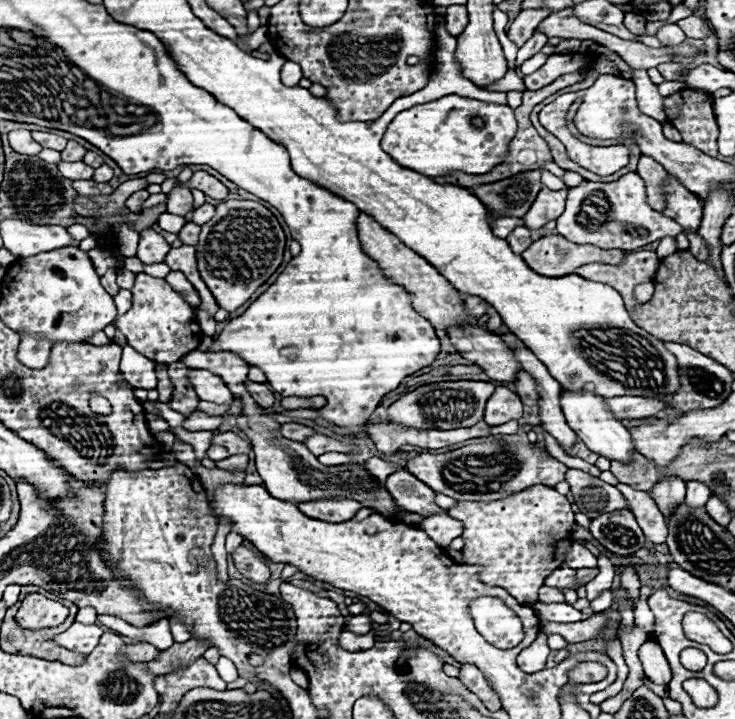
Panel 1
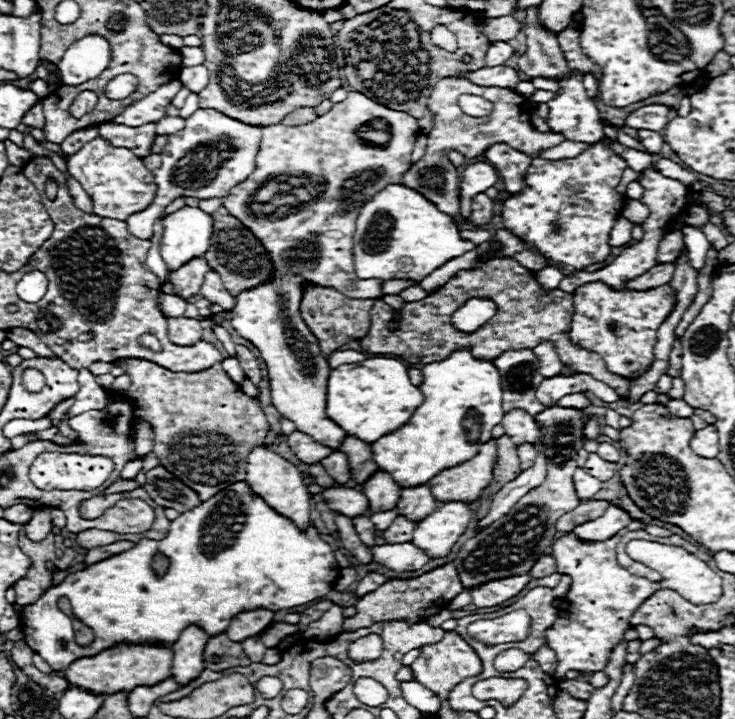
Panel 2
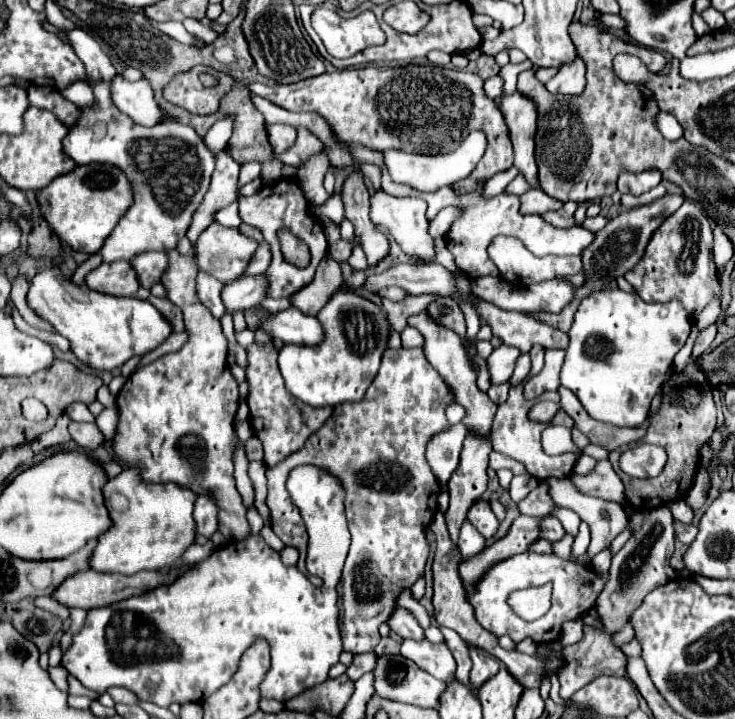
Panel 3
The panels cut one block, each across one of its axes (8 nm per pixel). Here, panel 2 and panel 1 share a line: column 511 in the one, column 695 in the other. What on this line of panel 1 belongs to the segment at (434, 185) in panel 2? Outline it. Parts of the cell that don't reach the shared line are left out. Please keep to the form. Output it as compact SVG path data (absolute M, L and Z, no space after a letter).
M680 90L664 98L664 112L674 128L680 130L682 140L718 156L718 124L712 108L714 96L702 90Z

